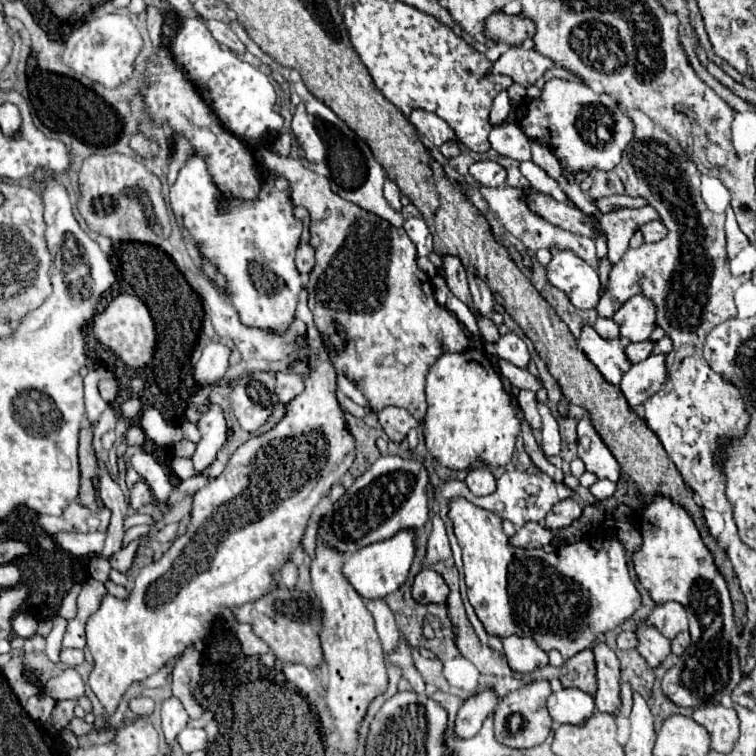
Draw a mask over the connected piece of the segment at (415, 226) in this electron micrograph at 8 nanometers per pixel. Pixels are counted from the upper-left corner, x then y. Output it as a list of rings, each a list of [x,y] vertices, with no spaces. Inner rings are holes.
[[[410,217],[406,223],[404,223],[404,229],[408,233],[408,237],[414,241],[416,249],[418,249],[418,267],[428,273],[428,275],[434,275],[436,269],[434,265],[428,261],[428,253],[432,251],[432,235],[424,223],[422,217]]]

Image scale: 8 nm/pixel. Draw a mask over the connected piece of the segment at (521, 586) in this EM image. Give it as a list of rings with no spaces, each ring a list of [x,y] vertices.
[[[456,499],[450,503],[450,519],[464,551],[468,599],[488,635],[496,635],[500,639],[508,635],[528,635],[536,639],[542,651],[556,649],[564,659],[570,659],[578,651],[592,647],[592,643],[596,643],[596,639],[600,639],[604,633],[614,631],[618,625],[628,621],[642,605],[642,597],[628,573],[624,545],[614,537],[584,539],[564,545],[560,551],[546,553],[544,549],[514,547],[508,535],[502,531],[500,517],[472,505],[466,499]]]

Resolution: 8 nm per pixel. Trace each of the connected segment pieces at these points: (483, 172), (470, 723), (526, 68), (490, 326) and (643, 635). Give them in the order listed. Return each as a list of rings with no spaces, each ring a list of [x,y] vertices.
[[[484,159],[484,161],[476,161],[472,167],[470,167],[470,175],[486,185],[486,187],[500,187],[506,183],[506,169],[496,163],[496,161],[490,161],[490,159]]]
[[[488,687],[488,691],[476,693],[470,699],[466,699],[456,715],[456,725],[454,725],[456,735],[462,739],[476,735],[484,719],[494,711],[496,705],[498,705],[498,695],[496,691],[492,691],[492,687]]]
[[[510,47],[492,67],[494,73],[508,75],[514,79],[514,83],[522,87],[534,85],[544,71],[548,71],[554,63],[540,55],[536,49],[524,49],[524,47]]]
[[[478,317],[478,325],[480,325],[480,331],[482,331],[484,339],[488,339],[488,341],[496,341],[496,339],[500,337],[500,335],[498,335],[498,329],[494,327],[494,323],[492,323],[492,321]]]
[[[640,623],[638,629],[638,653],[646,659],[646,663],[656,669],[668,655],[670,655],[670,639],[666,639],[660,631],[656,631],[654,627],[648,627],[646,623]]]

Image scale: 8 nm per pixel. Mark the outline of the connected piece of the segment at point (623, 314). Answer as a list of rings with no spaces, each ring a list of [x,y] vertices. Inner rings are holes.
[[[634,295],[614,313],[614,321],[620,327],[620,337],[644,341],[656,327],[656,305],[646,295]]]

